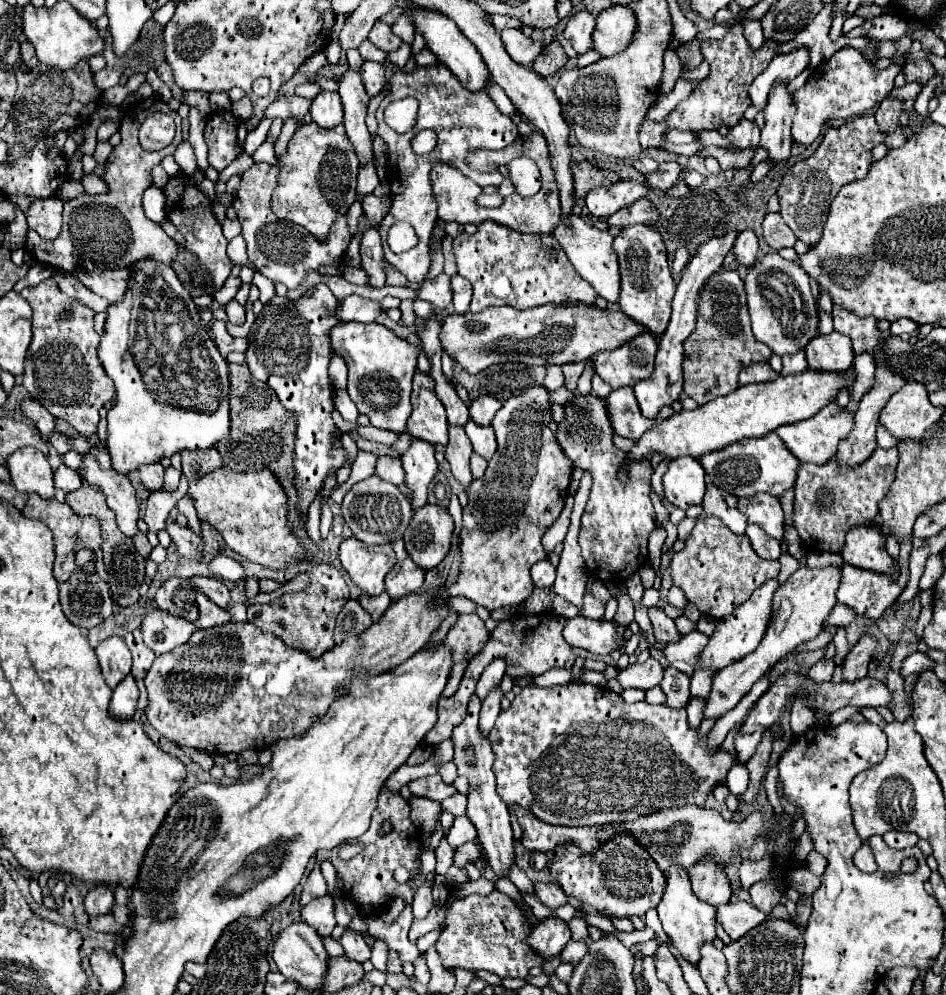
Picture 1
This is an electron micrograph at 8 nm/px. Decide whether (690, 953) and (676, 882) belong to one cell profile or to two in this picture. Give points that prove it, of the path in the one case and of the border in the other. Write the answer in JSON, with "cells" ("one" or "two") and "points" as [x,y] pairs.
{"cells":"one","points":[[687,936]]}

